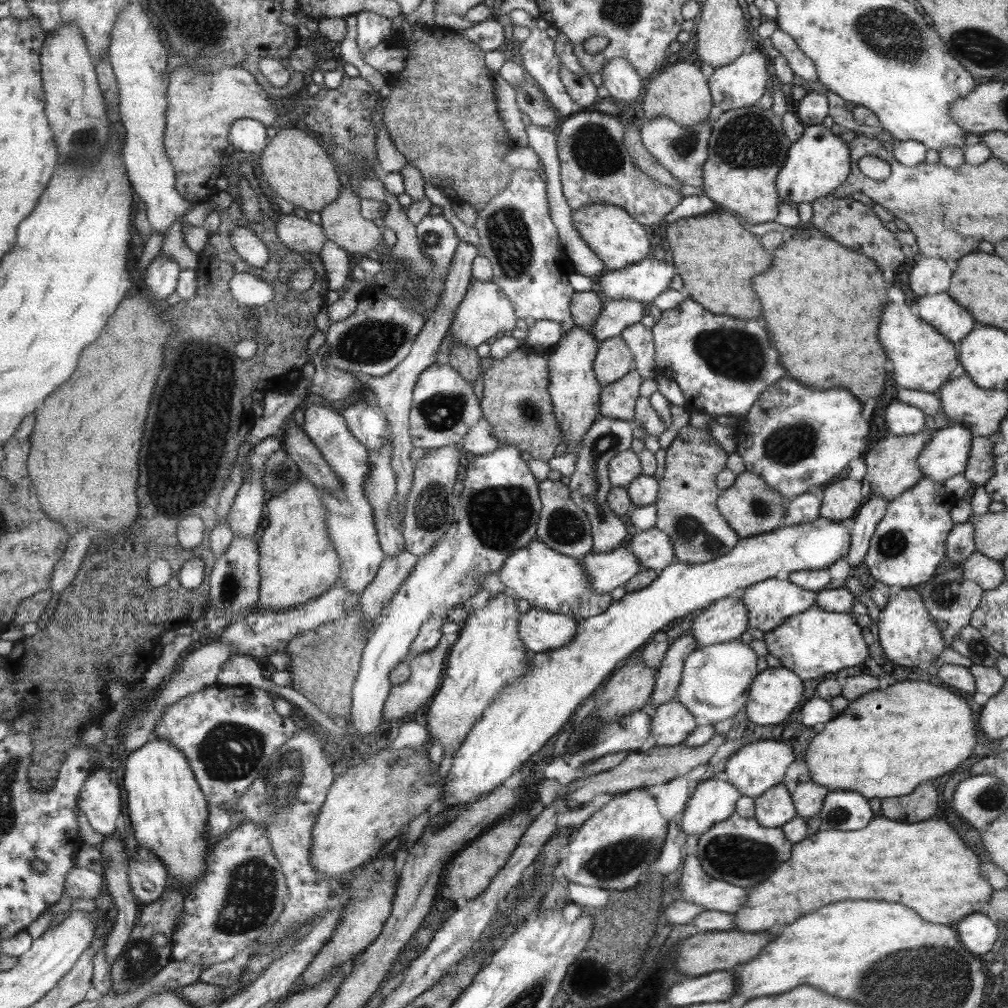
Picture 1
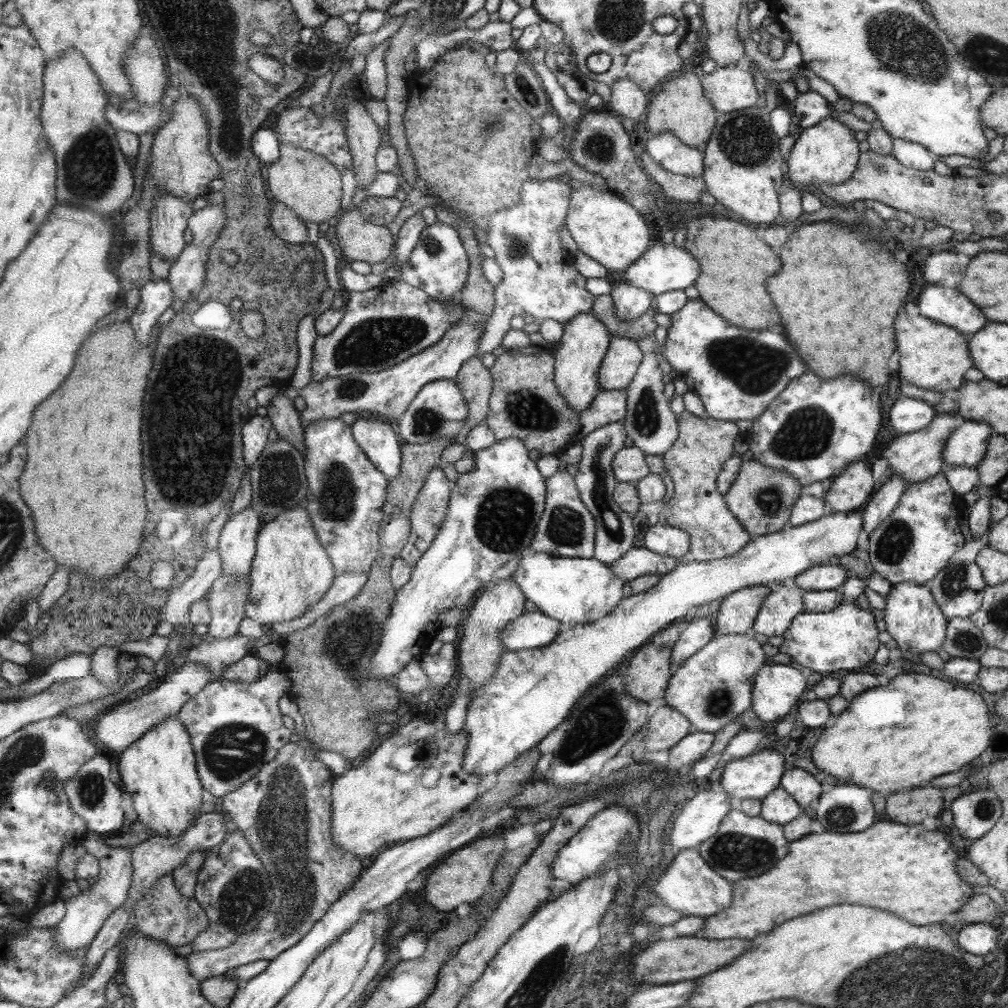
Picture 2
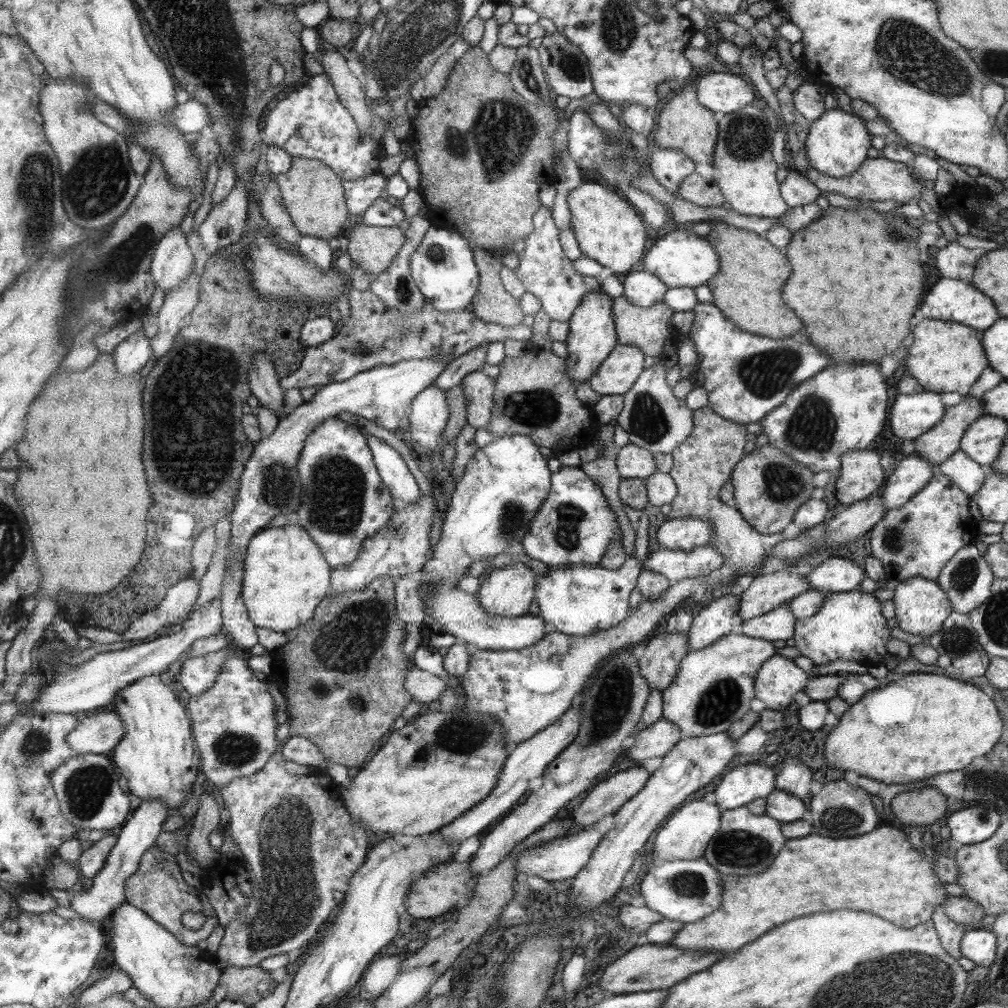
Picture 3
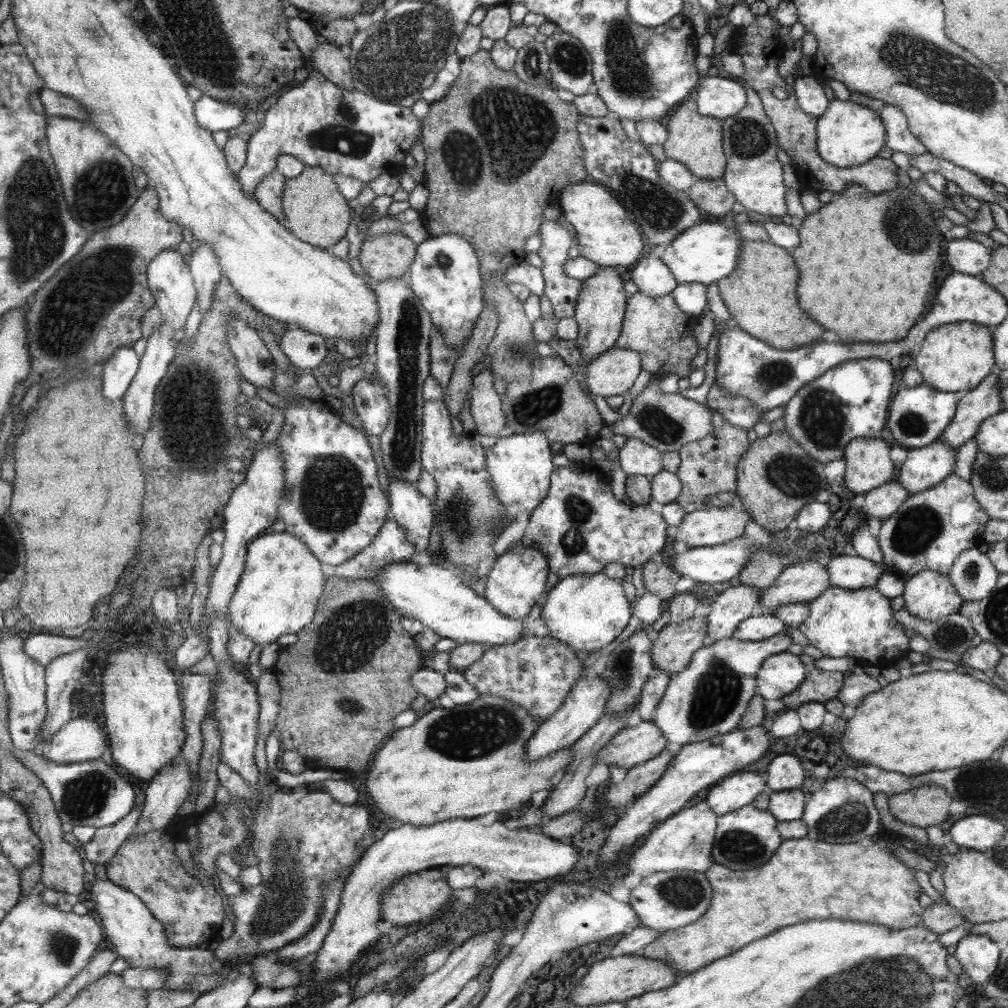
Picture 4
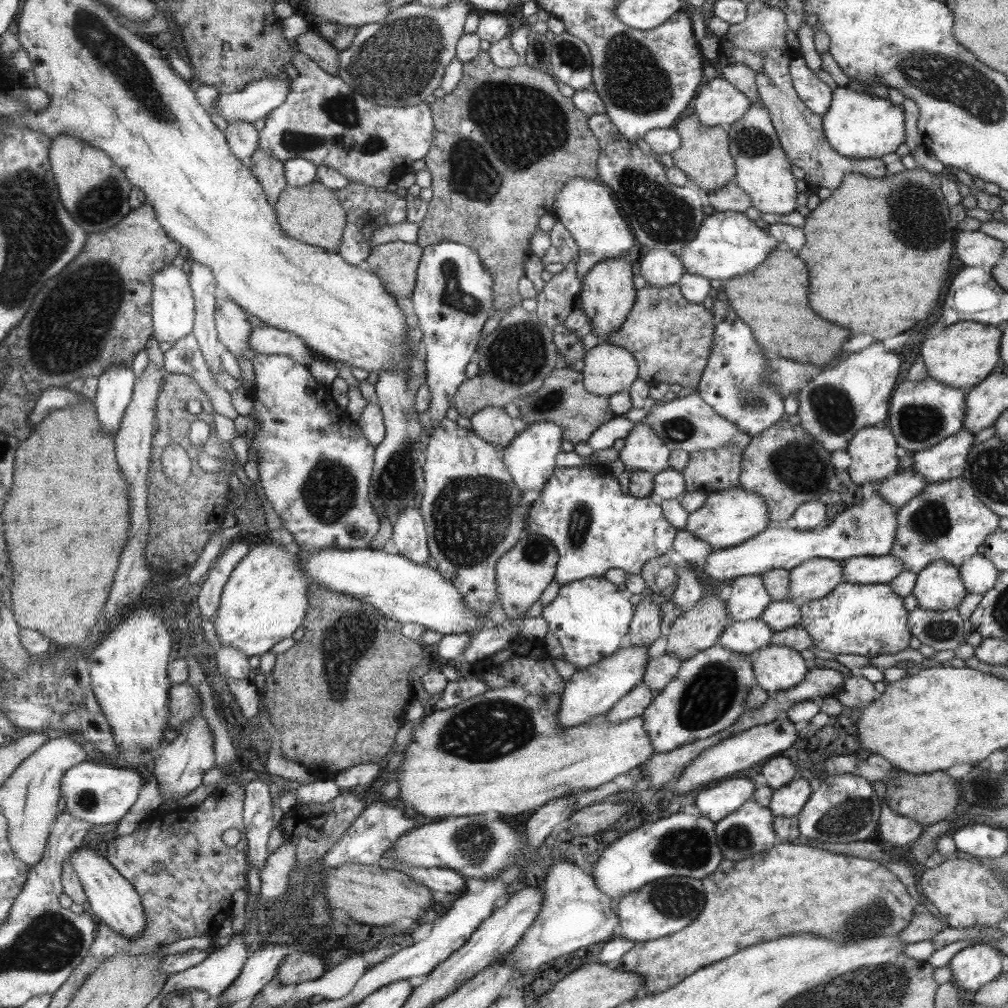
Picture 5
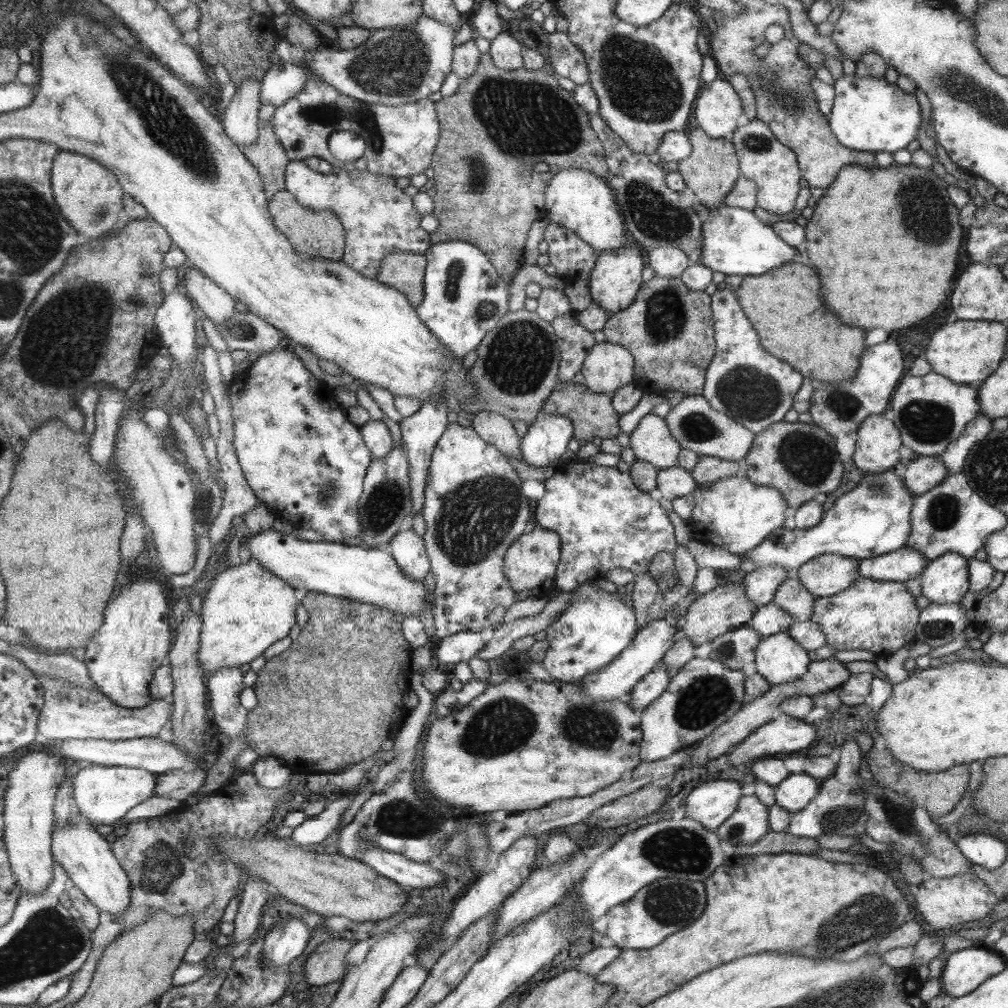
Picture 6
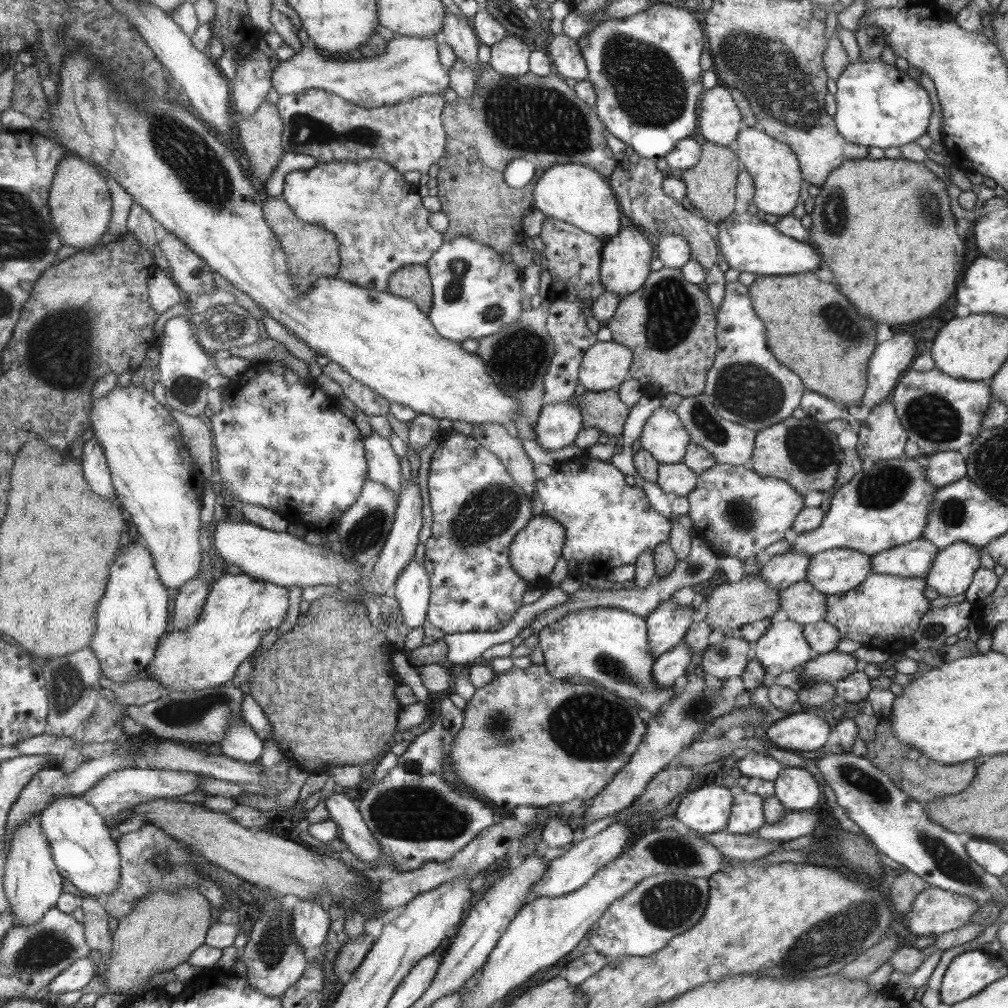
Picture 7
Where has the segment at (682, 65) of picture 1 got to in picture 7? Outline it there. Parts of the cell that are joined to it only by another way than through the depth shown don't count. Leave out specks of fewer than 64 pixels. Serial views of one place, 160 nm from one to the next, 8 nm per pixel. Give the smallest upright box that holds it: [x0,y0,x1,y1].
[680,139,737,224]

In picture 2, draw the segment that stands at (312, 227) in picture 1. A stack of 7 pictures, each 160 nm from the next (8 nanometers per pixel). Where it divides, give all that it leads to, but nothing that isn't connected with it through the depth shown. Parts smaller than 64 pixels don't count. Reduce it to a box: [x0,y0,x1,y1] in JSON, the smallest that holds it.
[269,201,307,244]

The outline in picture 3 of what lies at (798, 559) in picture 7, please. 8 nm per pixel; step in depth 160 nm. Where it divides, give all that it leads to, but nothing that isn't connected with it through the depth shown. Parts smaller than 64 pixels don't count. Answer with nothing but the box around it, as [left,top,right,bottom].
[686,591,739,652]

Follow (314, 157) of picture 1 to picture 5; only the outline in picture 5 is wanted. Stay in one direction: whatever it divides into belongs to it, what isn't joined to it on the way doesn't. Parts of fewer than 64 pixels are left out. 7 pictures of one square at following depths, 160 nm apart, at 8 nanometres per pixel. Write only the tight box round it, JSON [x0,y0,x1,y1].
[274,180,346,253]

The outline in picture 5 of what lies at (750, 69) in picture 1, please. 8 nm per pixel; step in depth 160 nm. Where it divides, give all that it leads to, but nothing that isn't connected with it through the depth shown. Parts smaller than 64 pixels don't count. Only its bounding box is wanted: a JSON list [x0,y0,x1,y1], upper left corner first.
[691,76,749,128]

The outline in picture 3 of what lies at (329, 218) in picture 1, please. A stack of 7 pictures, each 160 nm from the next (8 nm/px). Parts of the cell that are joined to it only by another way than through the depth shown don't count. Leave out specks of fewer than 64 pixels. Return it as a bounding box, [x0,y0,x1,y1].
[347,221,405,276]

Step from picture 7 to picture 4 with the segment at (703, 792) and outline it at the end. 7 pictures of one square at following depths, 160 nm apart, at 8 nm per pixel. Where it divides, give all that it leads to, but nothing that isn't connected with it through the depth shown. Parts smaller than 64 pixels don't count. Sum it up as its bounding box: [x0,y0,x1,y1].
[706,772,765,816]

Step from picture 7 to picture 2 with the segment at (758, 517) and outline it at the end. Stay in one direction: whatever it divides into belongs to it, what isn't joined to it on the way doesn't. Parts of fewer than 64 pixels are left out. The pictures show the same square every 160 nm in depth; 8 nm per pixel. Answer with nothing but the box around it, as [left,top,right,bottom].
[641,523,690,562]

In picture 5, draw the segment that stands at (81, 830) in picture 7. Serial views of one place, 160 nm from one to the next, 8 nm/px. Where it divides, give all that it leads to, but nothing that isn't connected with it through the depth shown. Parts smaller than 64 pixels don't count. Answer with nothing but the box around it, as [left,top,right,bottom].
[71,841,144,939]

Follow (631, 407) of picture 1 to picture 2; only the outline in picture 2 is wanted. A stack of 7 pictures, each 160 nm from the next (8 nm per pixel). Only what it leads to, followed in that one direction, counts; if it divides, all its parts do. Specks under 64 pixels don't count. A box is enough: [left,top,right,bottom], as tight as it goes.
[574,390,626,442]

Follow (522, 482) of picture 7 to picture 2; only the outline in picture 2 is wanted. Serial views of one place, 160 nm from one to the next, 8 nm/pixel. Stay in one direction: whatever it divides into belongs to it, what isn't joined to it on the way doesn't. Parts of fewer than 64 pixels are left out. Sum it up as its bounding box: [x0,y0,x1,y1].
[453,356,492,445]

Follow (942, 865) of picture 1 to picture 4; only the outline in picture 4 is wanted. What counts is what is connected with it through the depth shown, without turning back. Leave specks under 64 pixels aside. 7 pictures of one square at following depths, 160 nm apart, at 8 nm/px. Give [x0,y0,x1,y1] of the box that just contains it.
[641,836,921,975]

